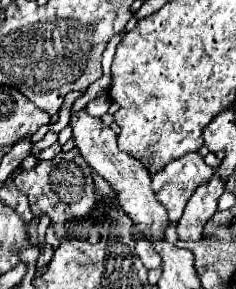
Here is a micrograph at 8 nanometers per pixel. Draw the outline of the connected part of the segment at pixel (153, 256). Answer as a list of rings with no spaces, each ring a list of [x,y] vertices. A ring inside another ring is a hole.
[[[137,240],[137,254],[143,260],[147,270],[159,268],[159,254],[155,252],[155,248],[153,248],[153,244],[149,240]]]

